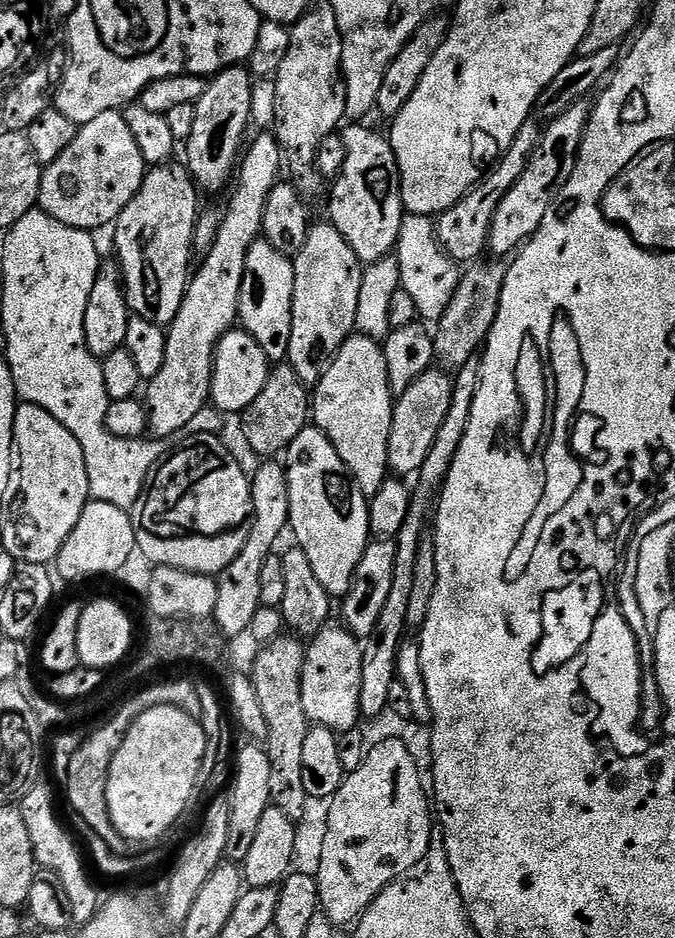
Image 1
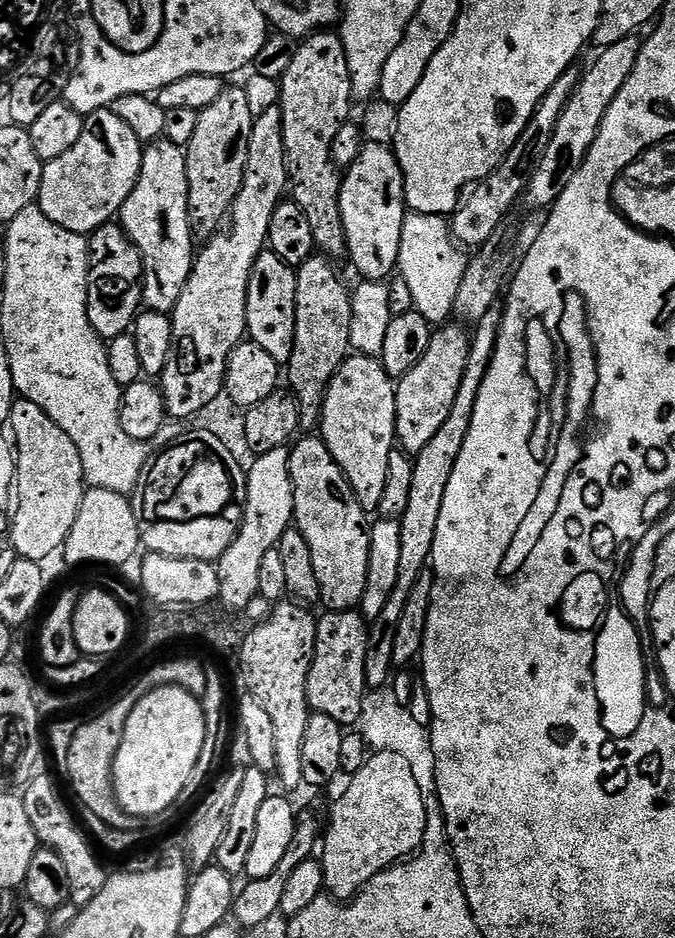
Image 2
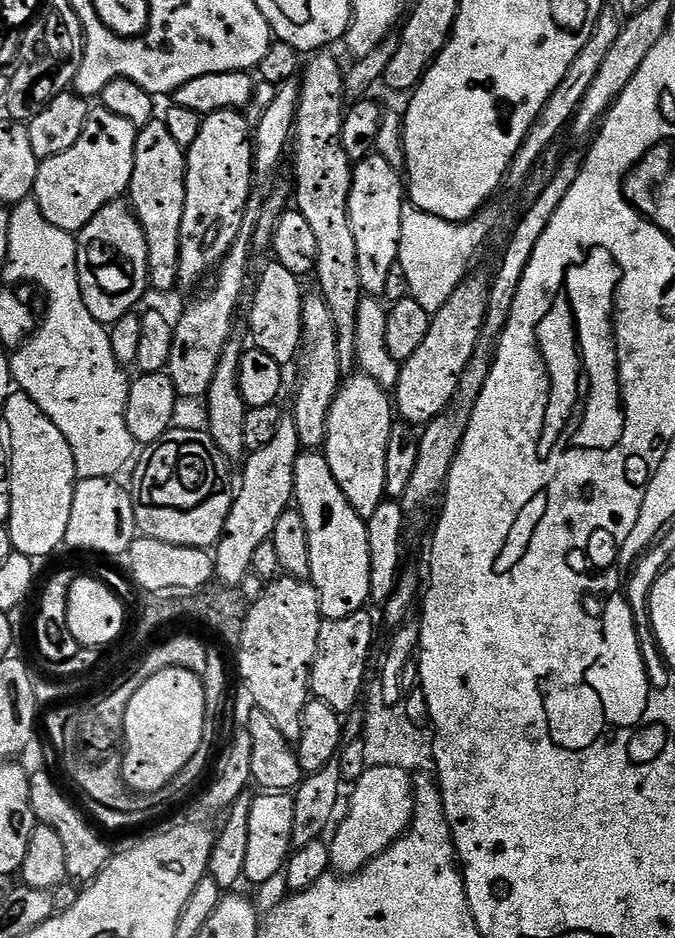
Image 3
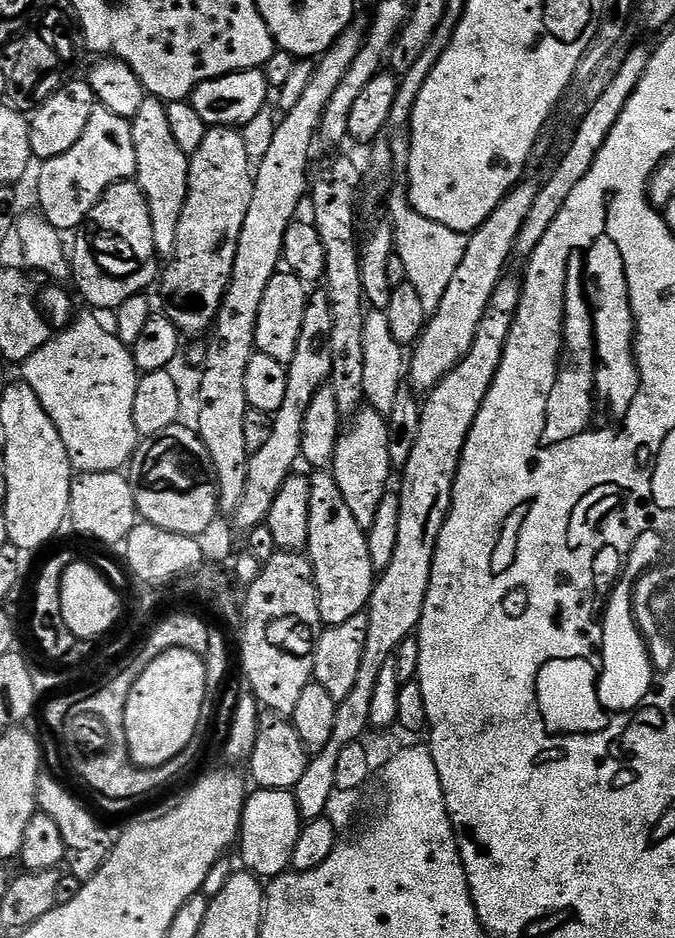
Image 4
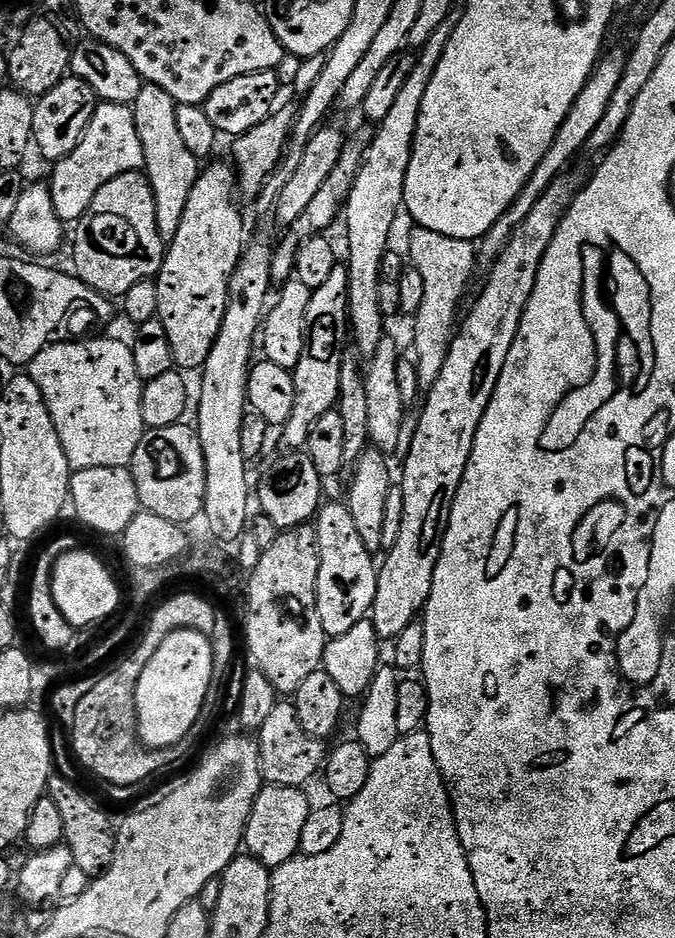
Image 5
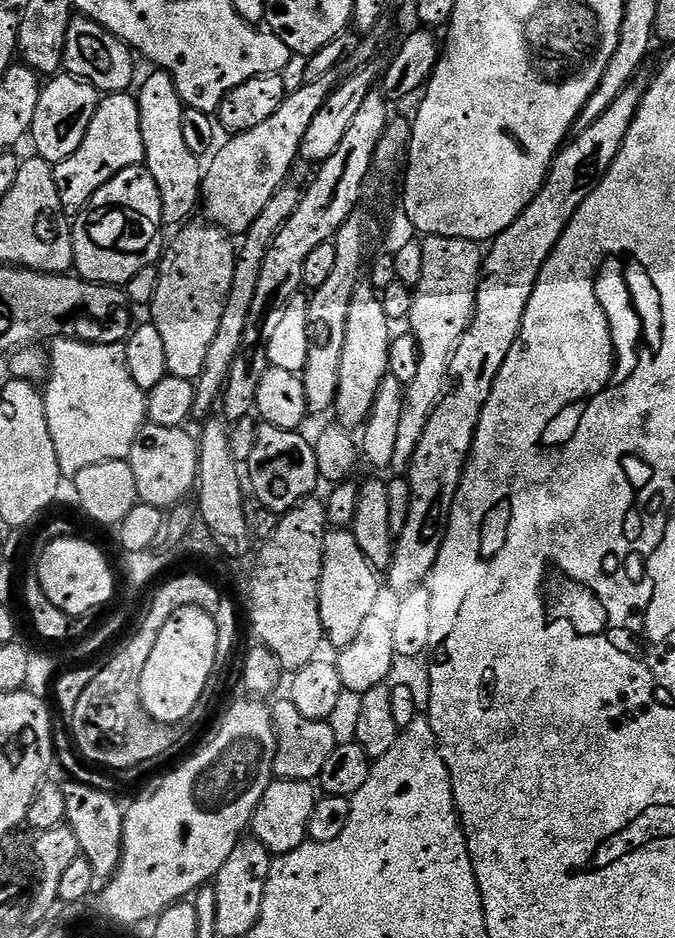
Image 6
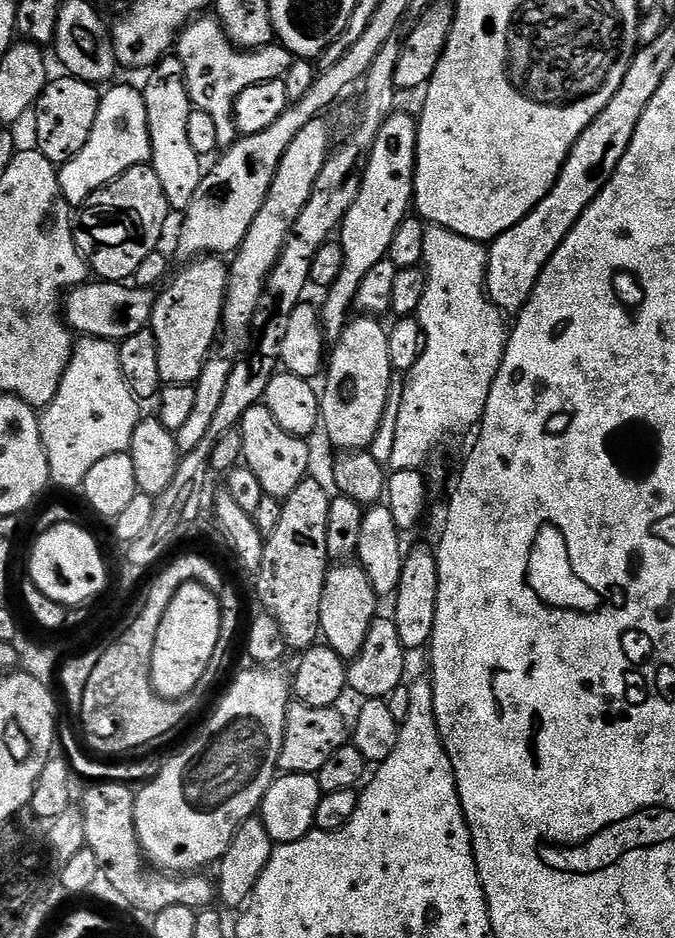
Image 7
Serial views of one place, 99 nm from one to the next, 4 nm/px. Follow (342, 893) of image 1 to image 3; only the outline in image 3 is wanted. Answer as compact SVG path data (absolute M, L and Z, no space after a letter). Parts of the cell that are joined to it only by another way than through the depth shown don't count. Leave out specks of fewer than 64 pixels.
M378 766L377 768L367 768L351 785L352 797L348 800L348 813L344 816L344 821L340 825L335 825L332 840L330 839L331 867L339 875L355 876L372 861L378 854L387 850L400 836L409 831L412 823L412 812L416 809L416 797L414 795L414 780L410 772L398 766Z

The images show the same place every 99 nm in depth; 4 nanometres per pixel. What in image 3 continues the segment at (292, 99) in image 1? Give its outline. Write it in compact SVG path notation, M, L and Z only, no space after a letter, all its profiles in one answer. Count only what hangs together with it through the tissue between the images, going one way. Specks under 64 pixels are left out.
M321 50L315 54L307 57L308 65L306 63L302 68L302 79L300 80L300 101L298 102L298 110L296 111L296 127L294 129L294 151L292 156L292 176L296 179L296 200L294 196L295 211L302 214L302 218L306 218L306 223L310 225L310 231L314 233L314 239L318 241L318 262L316 263L316 271L314 273L314 280L320 283L318 288L319 295L323 296L326 306L330 306L330 314L334 317L334 330L338 334L338 354L340 355L340 370L341 373L348 374L357 367L356 351L358 350L358 306L360 301L365 299L365 293L362 288L361 279L358 276L358 251L355 246L354 233L351 230L350 214L348 213L348 203L350 202L351 180L353 172L353 161L349 160L346 150L342 146L342 126L344 125L344 114L346 111L346 97L344 95L344 77L346 75L345 69L340 69L340 64L331 56L331 51Z

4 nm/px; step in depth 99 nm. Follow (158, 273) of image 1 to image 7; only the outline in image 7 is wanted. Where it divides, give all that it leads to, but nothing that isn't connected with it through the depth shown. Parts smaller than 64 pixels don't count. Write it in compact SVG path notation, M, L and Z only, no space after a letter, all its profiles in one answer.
M169 54L159 60L147 76L148 81L142 84L142 91L150 126L150 163L154 174L158 174L158 182L162 182L162 194L166 194L169 209L173 213L182 214L190 206L205 174L205 169L200 168L202 157L194 150L189 137L189 119L194 105L188 97L184 67L176 55Z

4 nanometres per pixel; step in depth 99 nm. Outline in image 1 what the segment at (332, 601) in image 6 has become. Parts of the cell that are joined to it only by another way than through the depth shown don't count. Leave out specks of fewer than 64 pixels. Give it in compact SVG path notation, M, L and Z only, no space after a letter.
M315 426L304 428L302 434L294 438L294 442L286 453L286 471L290 490L290 514L288 515L290 532L296 535L295 543L306 554L306 558L310 558L310 566L314 570L314 575L318 578L318 582L322 582L328 595L333 598L342 598L350 590L354 572L358 570L358 562L362 562L362 554L370 543L369 497L362 494L346 462L338 458L338 450L334 450L328 435Z

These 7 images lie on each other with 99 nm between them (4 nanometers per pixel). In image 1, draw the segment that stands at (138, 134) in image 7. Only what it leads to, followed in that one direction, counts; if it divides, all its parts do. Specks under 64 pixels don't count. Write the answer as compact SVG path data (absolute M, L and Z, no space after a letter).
M123 111L98 114L94 122L79 125L74 142L43 169L38 204L66 226L85 230L97 230L107 224L109 227L115 225L122 210L138 194L145 171L142 150L138 150L138 142L134 142L134 134L126 126Z

